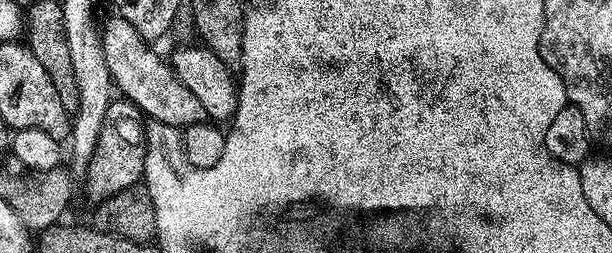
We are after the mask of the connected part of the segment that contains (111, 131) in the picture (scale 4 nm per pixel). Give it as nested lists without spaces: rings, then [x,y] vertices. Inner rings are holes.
[[[124,97],[112,98],[109,109],[105,109],[105,125],[101,125],[101,137],[85,176],[92,200],[108,199],[113,193],[121,193],[121,189],[136,186],[142,180],[146,157],[147,129],[139,107]]]

